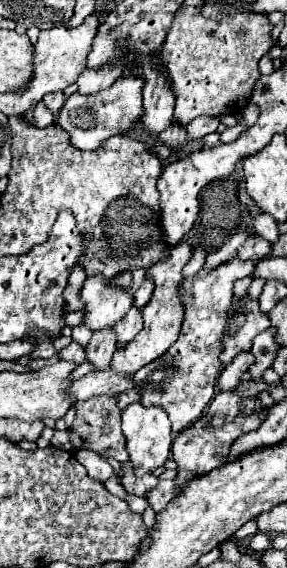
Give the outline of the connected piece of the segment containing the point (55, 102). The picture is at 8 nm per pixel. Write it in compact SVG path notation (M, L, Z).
M54 92L54 94L46 94L46 96L42 98L42 102L44 102L46 108L52 112L54 120L58 120L58 112L62 110L62 104L66 102L66 96L64 96L64 92Z

